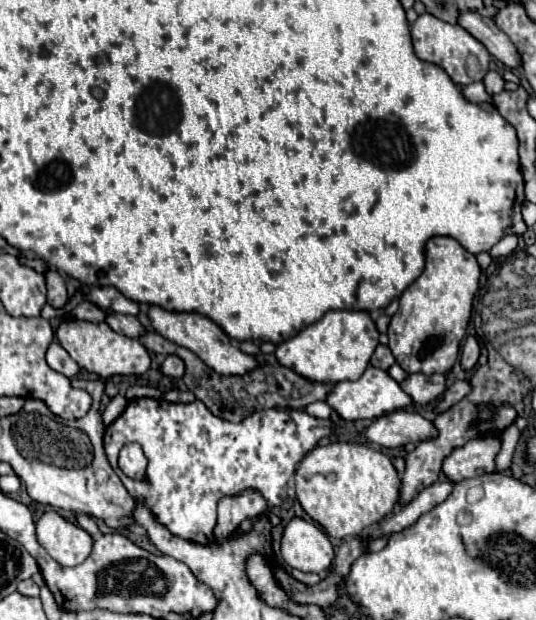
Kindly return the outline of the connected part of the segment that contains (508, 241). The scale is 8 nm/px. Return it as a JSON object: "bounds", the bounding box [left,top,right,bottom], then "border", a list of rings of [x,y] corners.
{"bounds":[490,234,518,258],"border":[[[510,234],[510,236],[504,236],[504,238],[502,238],[498,244],[494,244],[494,246],[490,248],[490,256],[492,256],[492,258],[508,256],[508,254],[512,254],[512,252],[514,252],[516,244],[518,244],[518,238],[516,238],[514,234]]]}

